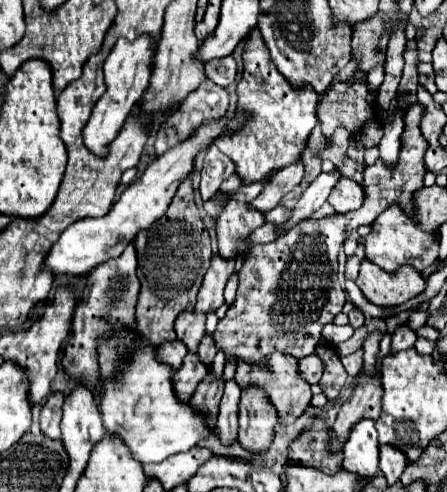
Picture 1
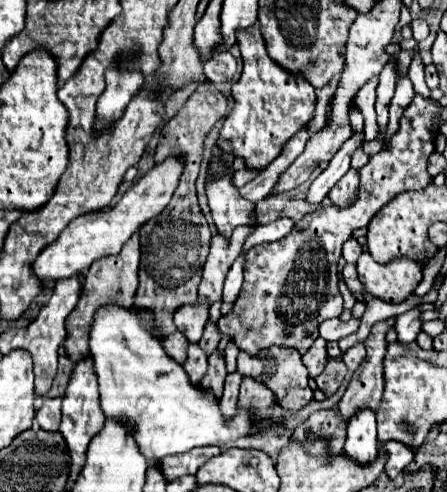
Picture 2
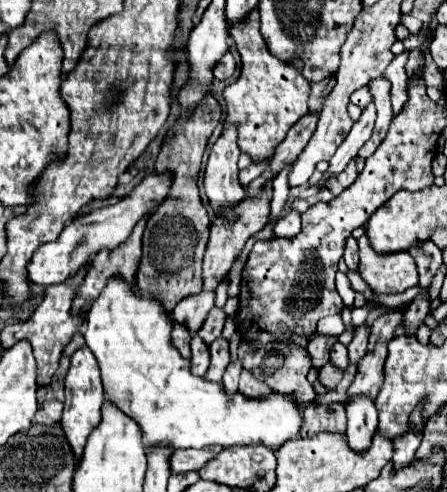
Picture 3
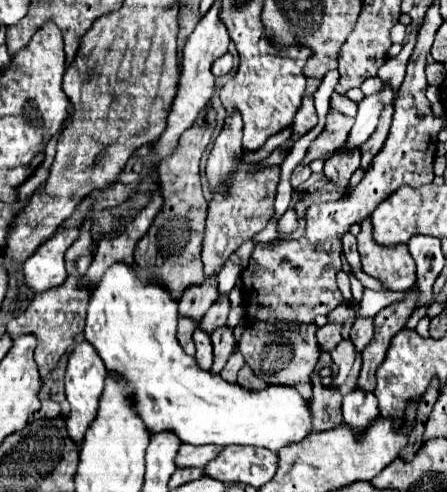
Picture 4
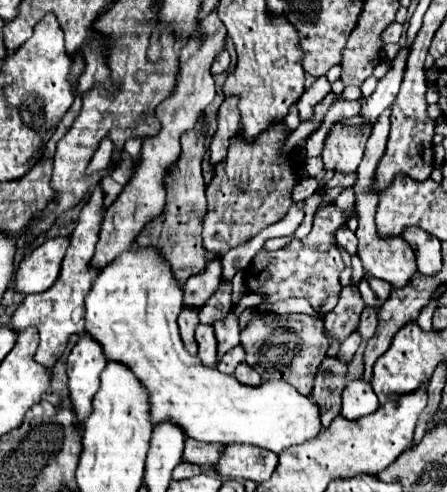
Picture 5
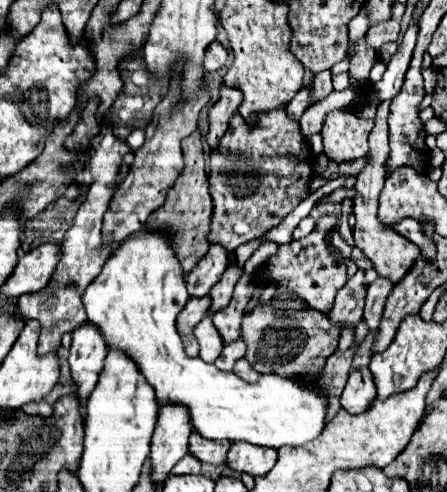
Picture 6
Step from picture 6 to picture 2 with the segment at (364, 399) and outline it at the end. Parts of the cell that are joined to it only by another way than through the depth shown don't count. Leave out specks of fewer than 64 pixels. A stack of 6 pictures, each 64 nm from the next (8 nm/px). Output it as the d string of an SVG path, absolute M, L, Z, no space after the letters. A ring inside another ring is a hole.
M360 410L350 418L344 454L360 466L366 466L376 460L378 438L376 438L376 416L372 414L372 410Z

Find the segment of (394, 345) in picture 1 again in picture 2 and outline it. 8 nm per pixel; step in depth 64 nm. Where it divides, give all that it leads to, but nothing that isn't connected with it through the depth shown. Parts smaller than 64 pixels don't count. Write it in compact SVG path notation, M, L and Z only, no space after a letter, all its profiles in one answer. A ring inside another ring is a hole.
M408 310L404 314L400 314L396 318L396 334L398 334L398 342L400 344L410 344L416 340L418 332L420 332L420 310Z

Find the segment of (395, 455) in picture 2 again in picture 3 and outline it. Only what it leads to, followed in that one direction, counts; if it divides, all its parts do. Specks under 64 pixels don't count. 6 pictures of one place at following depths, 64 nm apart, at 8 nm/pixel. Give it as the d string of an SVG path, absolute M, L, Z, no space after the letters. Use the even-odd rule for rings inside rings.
M406 434L406 436L398 436L396 440L392 440L392 444L394 444L394 456L392 456L392 468L394 470L400 470L400 468L404 468L404 466L408 466L408 464L412 464L414 462L414 452L416 452L416 448L420 446L420 434L416 436L416 434Z

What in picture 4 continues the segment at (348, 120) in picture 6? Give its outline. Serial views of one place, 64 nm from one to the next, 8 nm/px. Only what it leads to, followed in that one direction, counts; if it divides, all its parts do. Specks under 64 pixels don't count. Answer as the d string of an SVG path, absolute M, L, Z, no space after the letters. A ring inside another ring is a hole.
M358 150L348 152L346 156L340 154L340 152L336 152L334 156L330 156L326 160L324 174L338 188L346 188L350 184L352 174L358 170L358 166L360 166L360 152Z

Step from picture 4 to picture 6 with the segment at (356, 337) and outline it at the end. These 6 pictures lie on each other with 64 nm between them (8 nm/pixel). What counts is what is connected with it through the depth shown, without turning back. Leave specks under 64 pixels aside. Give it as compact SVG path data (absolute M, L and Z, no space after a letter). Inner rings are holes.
M376 278L370 286L368 286L368 298L366 298L366 308L364 308L364 322L368 326L370 332L374 332L380 324L380 316L388 298L388 292L392 290L392 282L384 280L384 278Z

